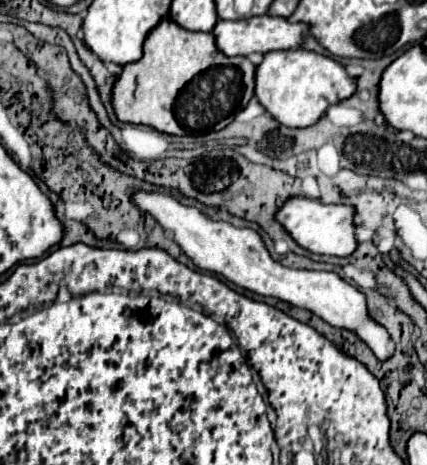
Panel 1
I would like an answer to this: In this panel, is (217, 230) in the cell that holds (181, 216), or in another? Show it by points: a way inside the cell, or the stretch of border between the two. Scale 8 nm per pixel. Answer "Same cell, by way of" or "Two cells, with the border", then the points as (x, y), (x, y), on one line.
Same cell, by way of (199, 225)

